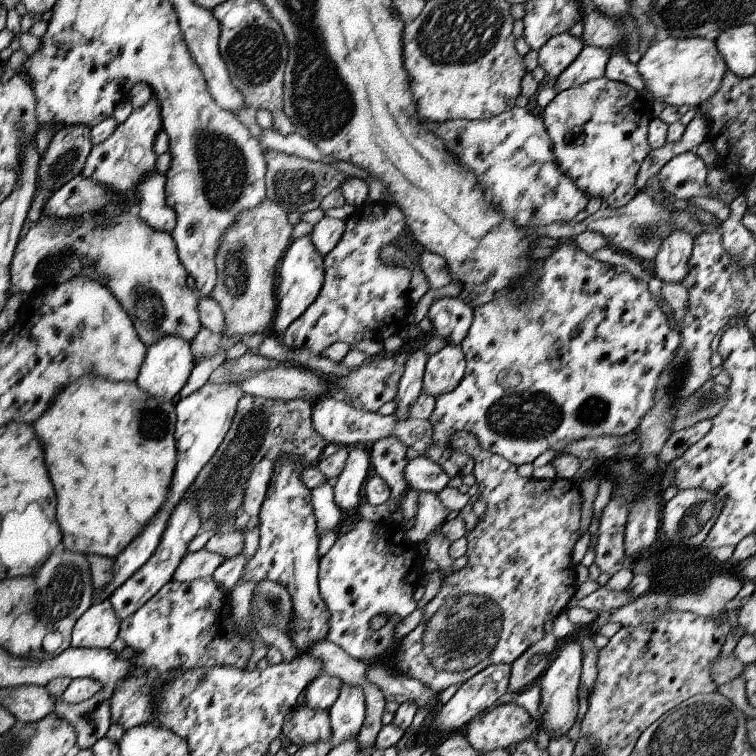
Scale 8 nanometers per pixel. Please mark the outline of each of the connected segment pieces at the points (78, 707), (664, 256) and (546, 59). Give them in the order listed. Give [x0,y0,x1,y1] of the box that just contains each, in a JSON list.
[[52,687,113,749],[654,229,693,283],[538,33,583,80]]

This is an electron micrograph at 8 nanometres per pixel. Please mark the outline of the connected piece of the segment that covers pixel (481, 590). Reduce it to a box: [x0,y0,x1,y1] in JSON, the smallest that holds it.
[385,431,583,694]

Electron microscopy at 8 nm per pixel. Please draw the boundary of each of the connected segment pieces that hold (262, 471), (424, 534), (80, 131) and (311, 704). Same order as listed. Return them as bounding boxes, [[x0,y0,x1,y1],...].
[[242,459,275,516],[406,492,450,544],[39,125,92,192],[305,675,343,711]]

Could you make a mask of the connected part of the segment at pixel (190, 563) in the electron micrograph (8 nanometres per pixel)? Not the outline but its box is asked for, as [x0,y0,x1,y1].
[172,549,225,583]

